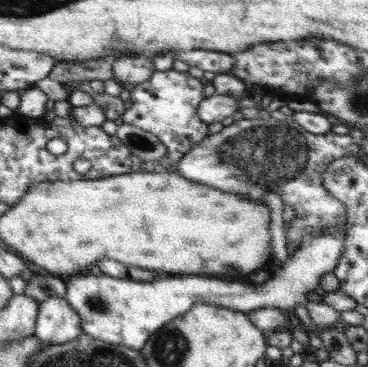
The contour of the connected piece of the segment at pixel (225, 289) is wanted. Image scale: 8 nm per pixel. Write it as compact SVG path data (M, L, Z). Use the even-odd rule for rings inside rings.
M339 223L326 227L326 232L318 238L305 240L300 243L298 250L288 257L286 263L280 263L271 271L272 276L265 284L254 284L248 280L245 281L223 281L214 276L200 274L184 274L176 277L162 277L162 279L153 279L152 281L134 281L130 279L118 279L110 275L92 275L90 271L74 275L66 280L66 293L64 299L68 300L70 305L76 309L80 316L81 328L86 335L94 339L100 339L106 343L119 344L135 350L141 349L146 340L158 331L172 319L182 316L188 312L194 303L207 301L212 305L231 308L235 311L244 313L260 309L262 307L274 307L278 309L291 310L296 305L306 305L308 303L308 293L319 285L322 275L334 271L339 264L342 254L346 251L346 231L345 223Z

